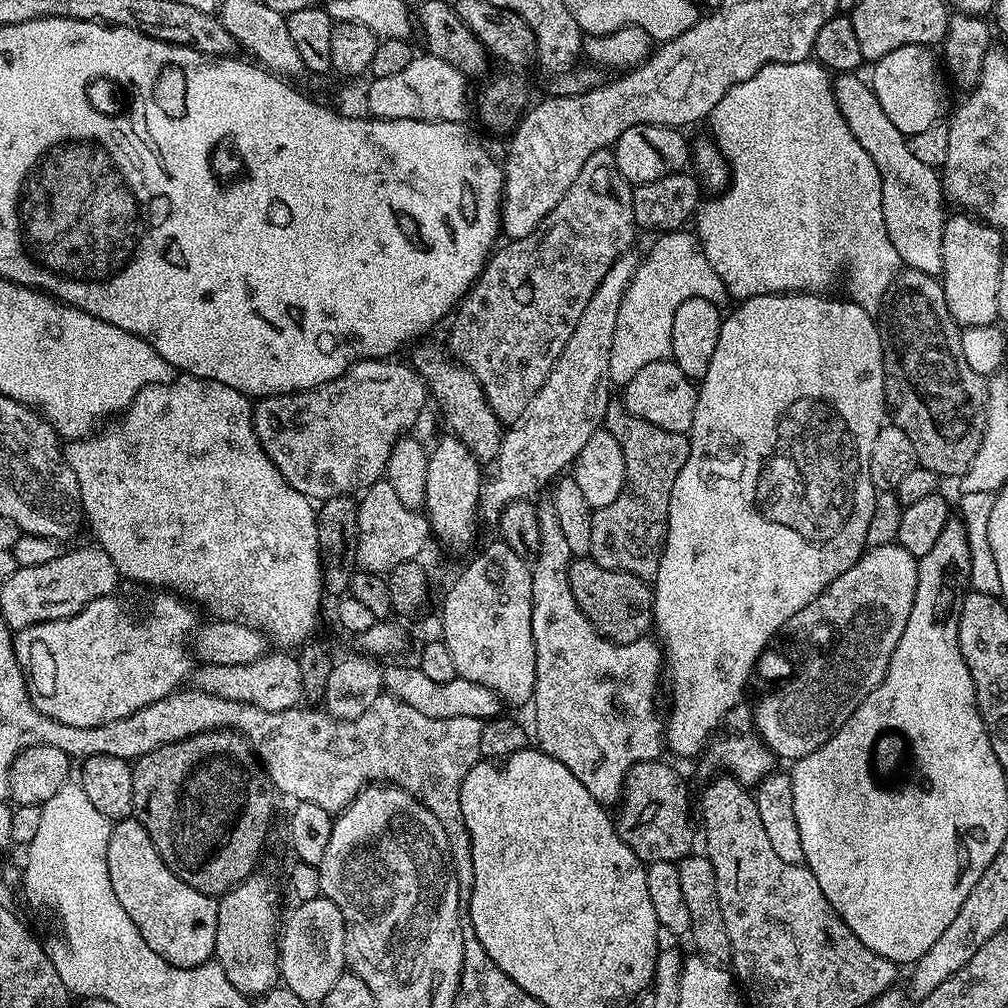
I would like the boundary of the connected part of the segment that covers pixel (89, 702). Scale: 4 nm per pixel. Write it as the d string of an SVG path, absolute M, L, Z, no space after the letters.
M152 590L147 594L137 600L121 594L103 596L64 620L42 622L15 633L16 658L22 662L28 693L39 712L65 726L93 728L126 718L150 706L150 702L166 698L189 679L194 668L190 637L198 624L197 609L171 590Z

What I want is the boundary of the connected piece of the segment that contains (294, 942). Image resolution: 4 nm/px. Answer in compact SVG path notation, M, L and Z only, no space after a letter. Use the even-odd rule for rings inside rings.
M322 895L316 896L312 900L299 901L295 907L296 909L285 920L283 917L282 927L278 932L280 980L283 987L288 988L294 994L298 994L298 998L302 998L305 1005L316 1006L326 998L326 994L330 994L334 982L338 982L338 978L345 975L346 972L344 963L346 930L342 922L342 910L338 910L338 906L334 906L332 900L328 900Z

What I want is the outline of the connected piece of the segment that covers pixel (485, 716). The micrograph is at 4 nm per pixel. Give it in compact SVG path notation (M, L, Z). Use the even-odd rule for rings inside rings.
M419 666L385 667L383 691L396 700L406 702L406 706L414 706L414 710L418 710L418 714L426 714L426 718L474 718L487 722L501 715L502 701L498 694L494 694L494 690L478 686L478 682L459 678L450 682L430 682Z

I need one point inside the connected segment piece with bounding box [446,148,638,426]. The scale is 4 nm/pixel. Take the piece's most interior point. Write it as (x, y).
(509, 329)

